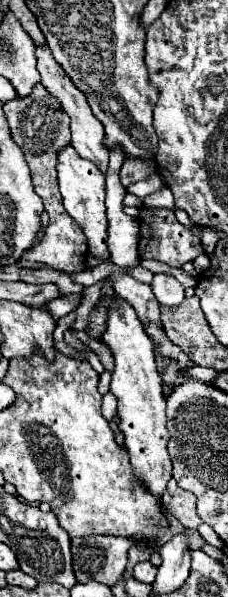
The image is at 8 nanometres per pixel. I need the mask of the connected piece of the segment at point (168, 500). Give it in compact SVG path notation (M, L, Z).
M175 479L169 481L163 495L163 509L175 515L187 529L197 529L201 525L201 517L195 511L195 495L181 489Z

